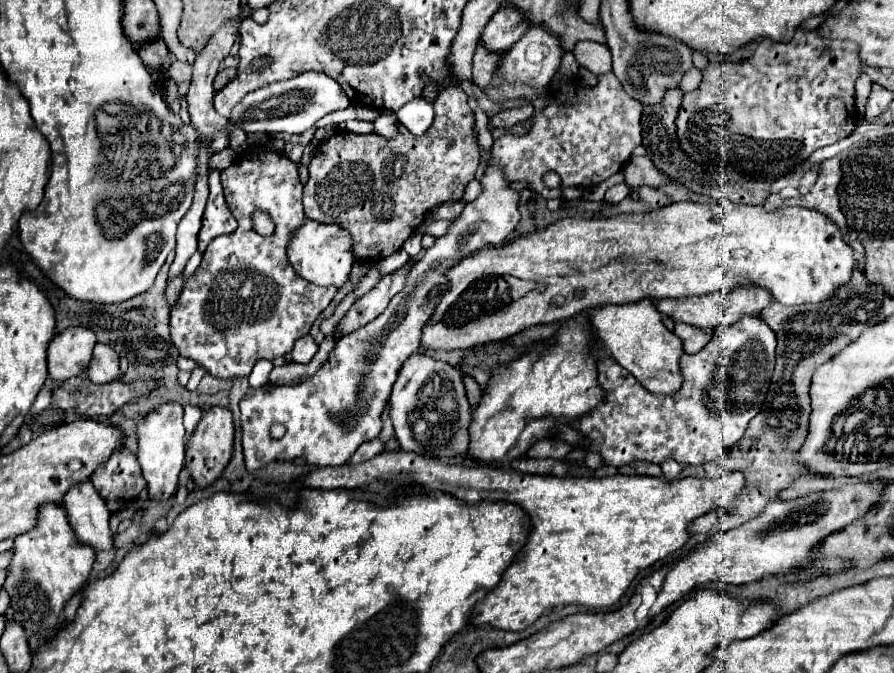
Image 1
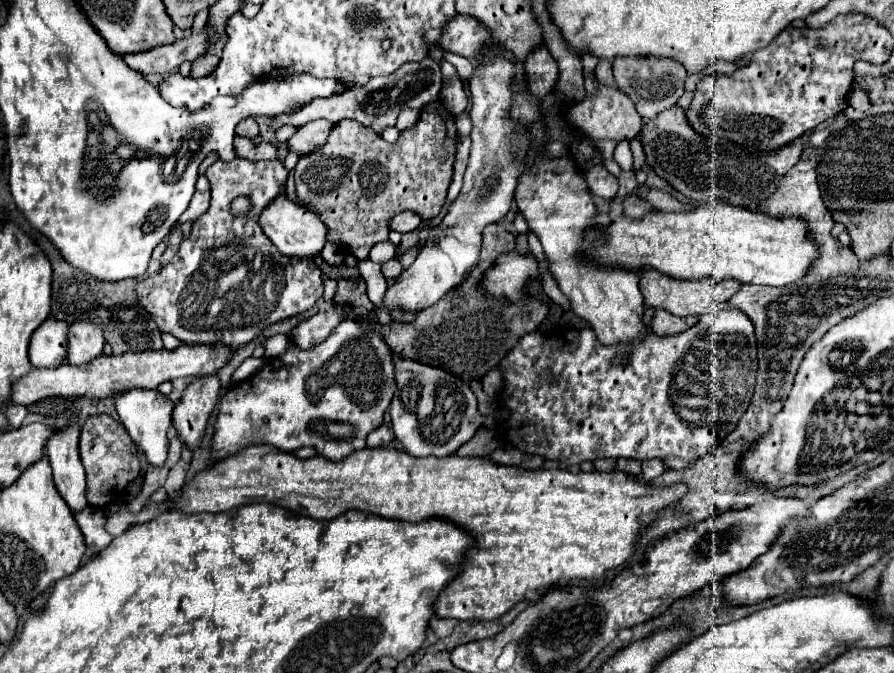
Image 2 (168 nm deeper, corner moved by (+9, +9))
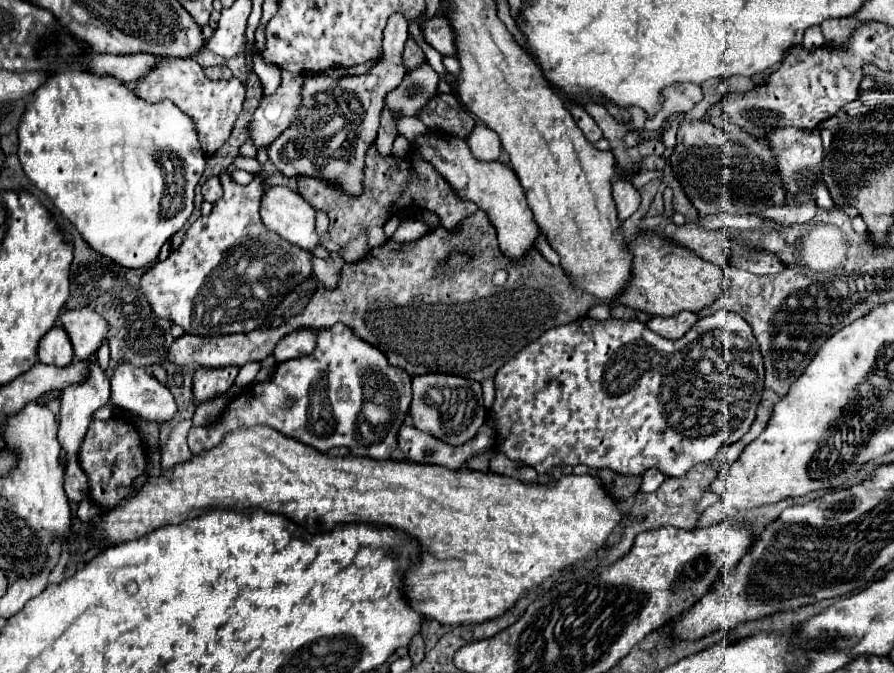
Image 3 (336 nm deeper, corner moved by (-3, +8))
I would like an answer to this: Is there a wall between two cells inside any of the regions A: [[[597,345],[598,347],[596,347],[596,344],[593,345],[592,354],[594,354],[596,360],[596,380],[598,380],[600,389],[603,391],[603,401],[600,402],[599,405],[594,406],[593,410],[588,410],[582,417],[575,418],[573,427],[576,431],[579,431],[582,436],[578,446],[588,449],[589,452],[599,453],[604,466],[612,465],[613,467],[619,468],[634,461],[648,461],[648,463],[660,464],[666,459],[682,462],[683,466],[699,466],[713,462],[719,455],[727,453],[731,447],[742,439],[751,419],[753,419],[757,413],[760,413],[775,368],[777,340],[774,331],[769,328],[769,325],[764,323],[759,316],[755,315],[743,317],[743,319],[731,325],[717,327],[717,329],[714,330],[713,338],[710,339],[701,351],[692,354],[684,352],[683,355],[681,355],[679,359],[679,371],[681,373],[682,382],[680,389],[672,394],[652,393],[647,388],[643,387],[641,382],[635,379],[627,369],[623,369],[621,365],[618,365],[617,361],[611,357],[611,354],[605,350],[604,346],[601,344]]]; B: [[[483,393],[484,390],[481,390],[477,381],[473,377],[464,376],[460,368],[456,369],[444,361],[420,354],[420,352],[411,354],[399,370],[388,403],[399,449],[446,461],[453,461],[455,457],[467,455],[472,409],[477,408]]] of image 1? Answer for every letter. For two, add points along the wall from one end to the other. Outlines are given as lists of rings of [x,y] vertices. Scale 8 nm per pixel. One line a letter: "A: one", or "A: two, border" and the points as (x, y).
A: one
B: two, border (464, 376), (464, 389), (467, 400), (472, 408)

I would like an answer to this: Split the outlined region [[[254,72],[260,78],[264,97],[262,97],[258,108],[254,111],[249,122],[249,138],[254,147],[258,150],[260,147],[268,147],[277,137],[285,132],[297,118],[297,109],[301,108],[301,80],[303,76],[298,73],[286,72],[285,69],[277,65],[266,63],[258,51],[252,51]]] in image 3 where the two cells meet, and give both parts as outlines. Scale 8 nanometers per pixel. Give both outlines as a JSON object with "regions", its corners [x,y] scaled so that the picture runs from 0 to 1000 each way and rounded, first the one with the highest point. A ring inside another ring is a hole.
{"regions":[[[[282,76],[284,107],[291,116],[295,140],[304,140],[309,135],[310,126],[314,119],[313,104],[310,97],[298,94],[294,85],[290,82],[289,76]]],[[[313,104],[314,119],[309,135],[295,140],[289,160],[279,181],[279,205],[284,218],[300,218],[319,196],[332,175],[332,162],[337,160],[337,119],[333,108]]]]}

